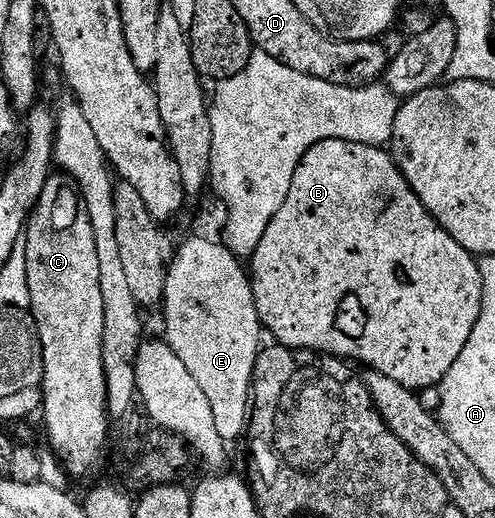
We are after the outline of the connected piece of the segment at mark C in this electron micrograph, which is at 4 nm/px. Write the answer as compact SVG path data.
M65 173L51 174L49 181L44 185L44 193L40 193L38 203L30 215L30 222L26 225L24 234L27 237L27 271L28 288L31 294L29 312L38 326L38 340L42 346L44 357L44 373L42 374L42 408L41 417L46 418L46 435L50 438L49 446L58 456L62 467L71 480L78 481L85 475L90 475L102 463L102 454L106 451L106 438L112 435L112 416L106 410L106 378L104 377L104 293L100 293L100 261L96 257L96 233L92 233L92 221L88 217L88 209L82 204L82 194L78 192L78 184L71 175Z

